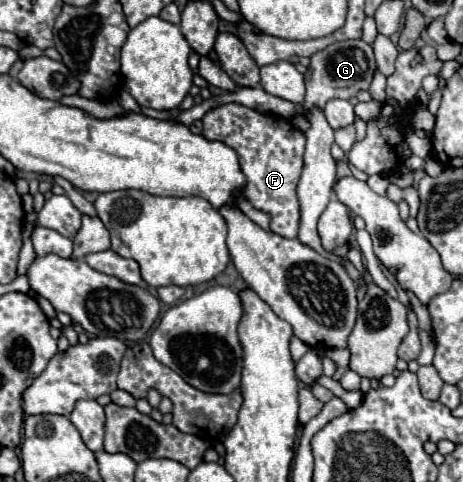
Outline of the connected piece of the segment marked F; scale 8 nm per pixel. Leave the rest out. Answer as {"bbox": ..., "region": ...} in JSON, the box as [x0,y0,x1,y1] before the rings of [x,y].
{"bbox":[203,103,305,239],"region":[[[227,103],[205,113],[203,137],[211,141],[223,141],[225,145],[231,145],[237,151],[241,169],[247,177],[245,187],[247,201],[255,209],[265,211],[271,217],[273,233],[287,239],[297,237],[301,213],[295,189],[303,169],[303,151],[305,151],[303,133],[283,117],[263,115],[239,103]]]}

